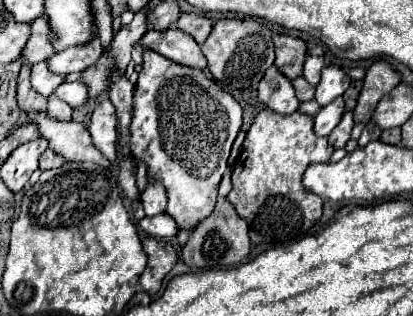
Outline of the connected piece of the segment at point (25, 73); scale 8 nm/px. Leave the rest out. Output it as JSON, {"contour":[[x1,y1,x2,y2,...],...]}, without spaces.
{"contour":[[23,64,19,78,17,78,17,104,25,114,39,114,43,110,47,110,47,98,37,94,31,84,29,84,29,72,31,72,31,64]]}

